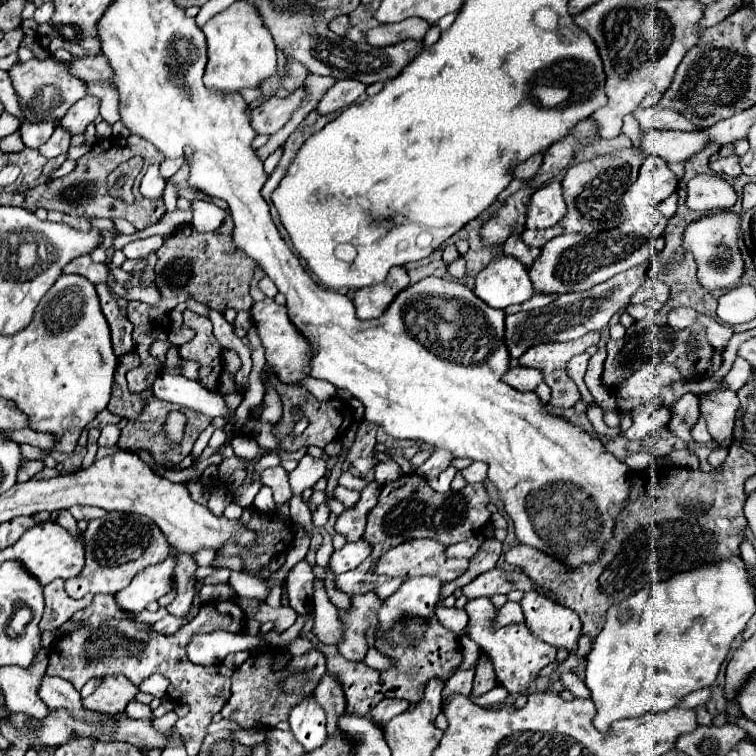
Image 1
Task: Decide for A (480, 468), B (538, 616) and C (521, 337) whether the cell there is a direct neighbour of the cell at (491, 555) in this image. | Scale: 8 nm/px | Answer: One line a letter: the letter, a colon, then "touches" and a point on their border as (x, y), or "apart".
A: apart
B: apart
C: apart

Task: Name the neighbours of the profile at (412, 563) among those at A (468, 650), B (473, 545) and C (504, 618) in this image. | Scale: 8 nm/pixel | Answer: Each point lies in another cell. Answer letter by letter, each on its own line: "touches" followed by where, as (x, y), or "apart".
A: apart
B: touches (454, 558)
C: apart

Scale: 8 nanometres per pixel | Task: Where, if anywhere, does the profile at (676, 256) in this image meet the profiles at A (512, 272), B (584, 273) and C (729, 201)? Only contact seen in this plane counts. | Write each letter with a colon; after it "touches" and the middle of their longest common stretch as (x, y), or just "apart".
A: apart
B: touches (665, 227)
C: touches (686, 194)

